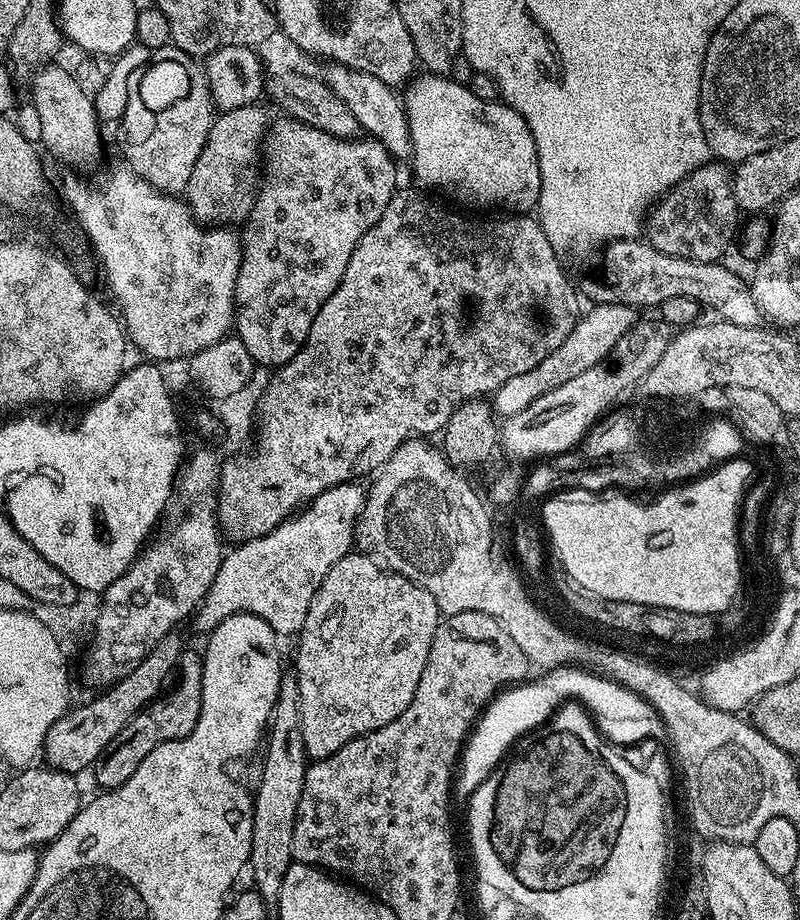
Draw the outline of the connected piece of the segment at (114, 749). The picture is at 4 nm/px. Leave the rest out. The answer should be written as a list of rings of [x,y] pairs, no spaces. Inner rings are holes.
[[[185,651],[181,655],[178,665],[178,675],[175,677],[176,685],[172,689],[156,697],[148,707],[144,708],[134,719],[125,726],[98,754],[98,758],[92,763],[90,775],[96,779],[97,789],[111,790],[122,786],[138,766],[142,766],[142,758],[154,750],[154,746],[162,746],[162,742],[181,740],[194,730],[194,726],[200,717],[202,710],[202,666],[204,665],[199,651]],[[180,672],[180,677],[179,676]],[[168,692],[168,693],[167,693]]]

